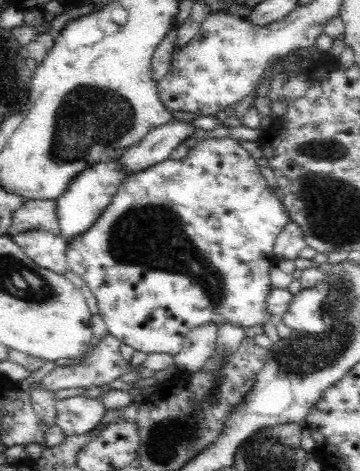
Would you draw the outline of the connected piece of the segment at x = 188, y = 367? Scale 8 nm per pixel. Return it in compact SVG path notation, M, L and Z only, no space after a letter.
M207 323L188 332L182 349L174 357L175 365L191 374L201 370L216 350L217 330L214 323Z

